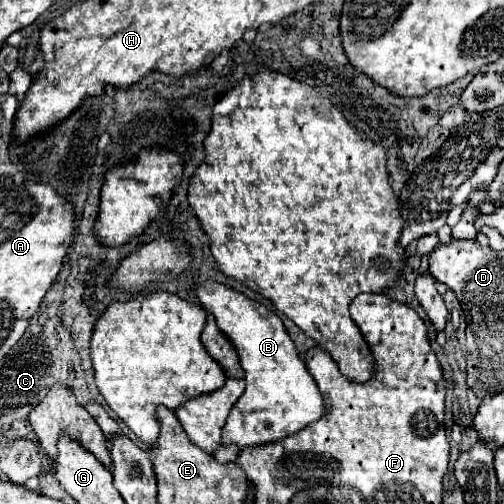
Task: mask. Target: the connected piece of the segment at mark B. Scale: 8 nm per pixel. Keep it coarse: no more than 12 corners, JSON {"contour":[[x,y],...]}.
{"contour":[[217,281],[189,295],[245,371],[223,443],[247,447],[325,413],[275,313]]}

